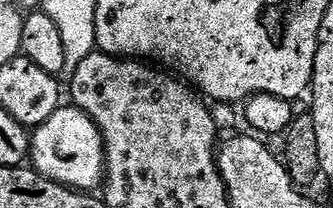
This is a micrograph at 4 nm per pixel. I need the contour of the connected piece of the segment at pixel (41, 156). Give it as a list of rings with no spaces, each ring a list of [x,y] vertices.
[[[61,104],[54,116],[50,116],[46,124],[35,127],[31,135],[30,166],[43,178],[81,192],[95,191],[103,183],[104,141],[100,129],[86,112],[71,104]]]

